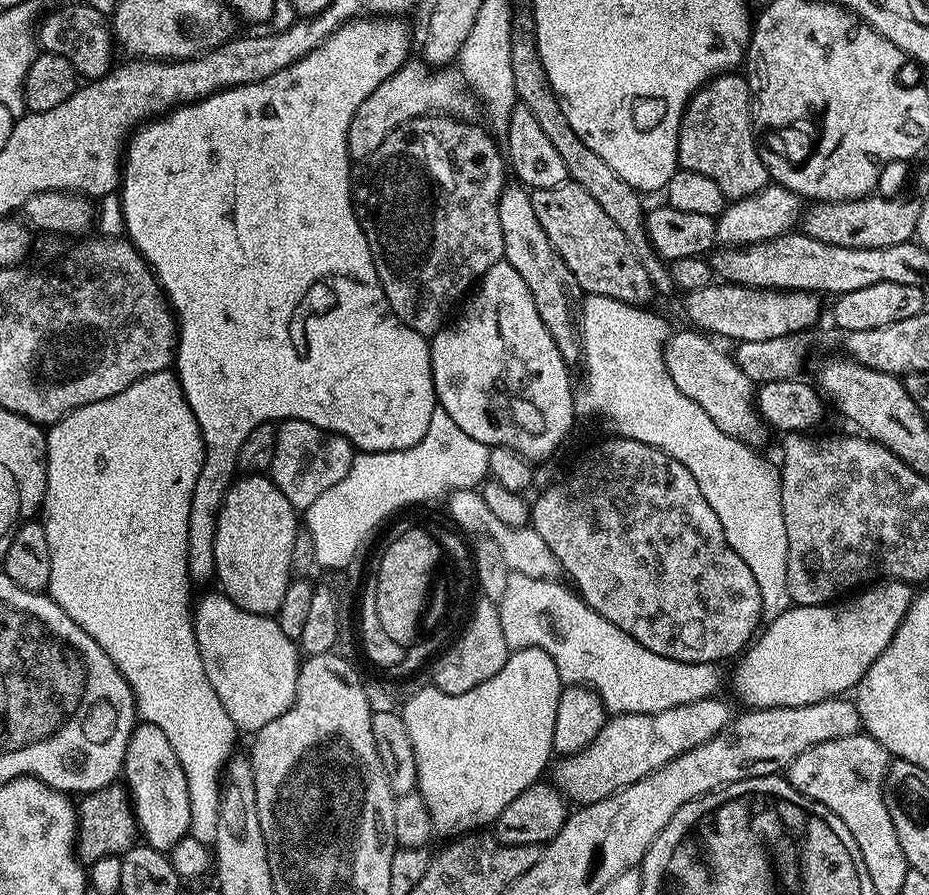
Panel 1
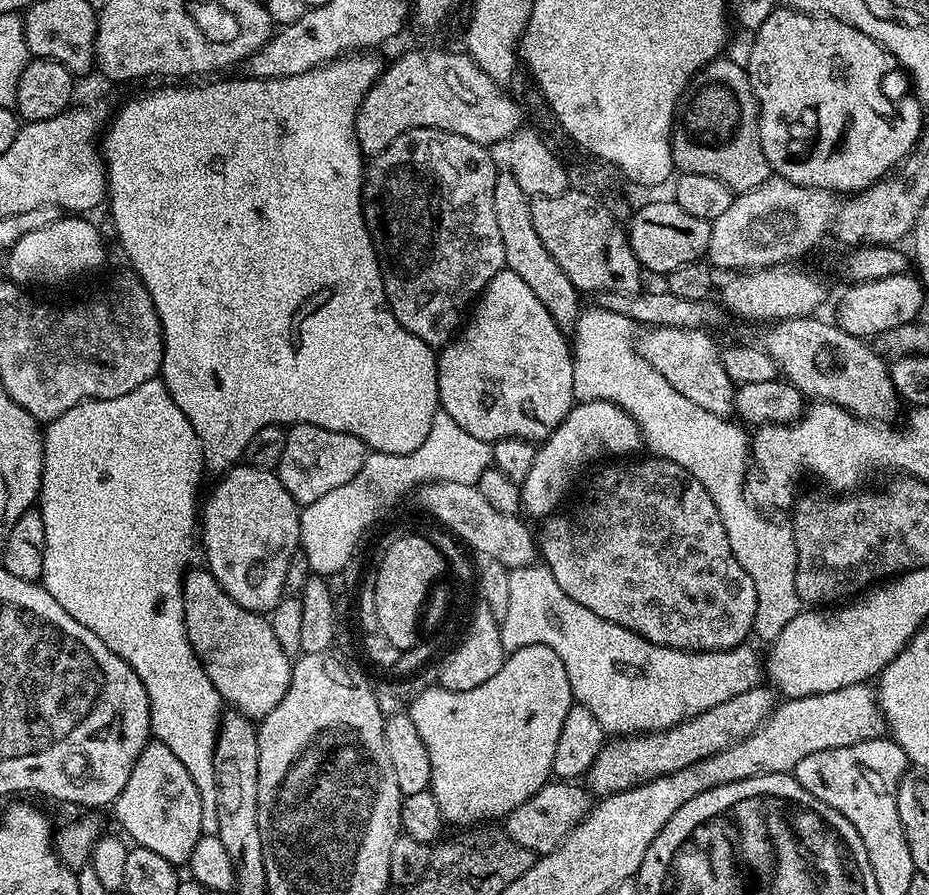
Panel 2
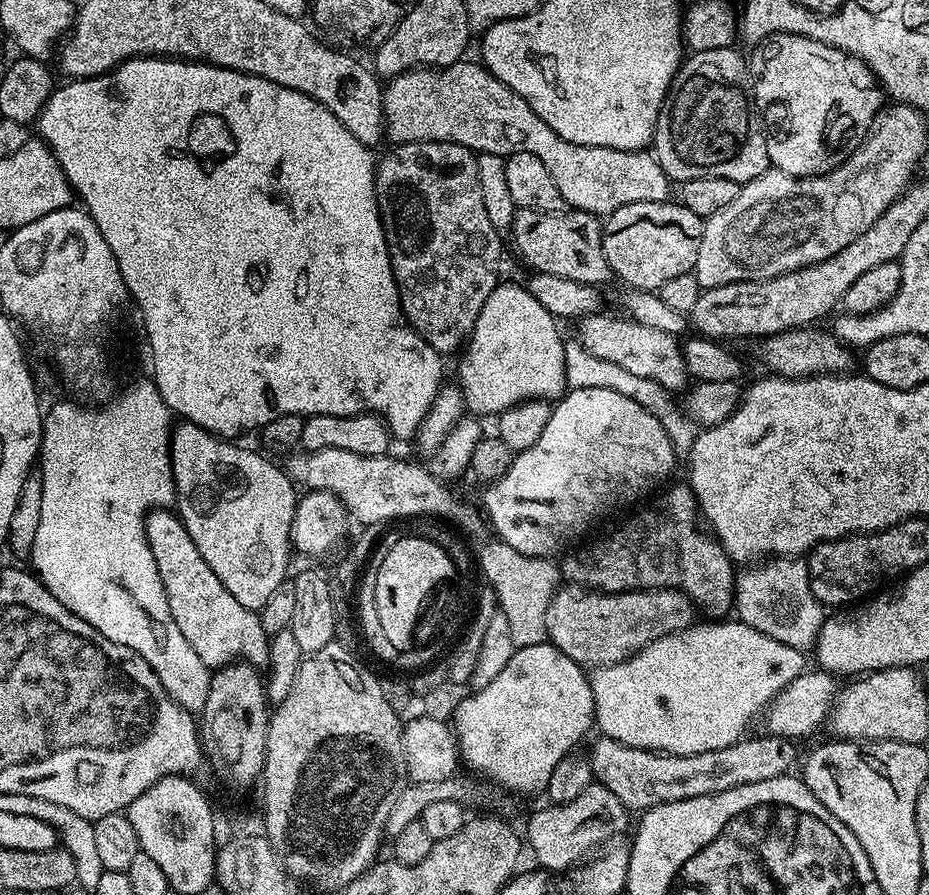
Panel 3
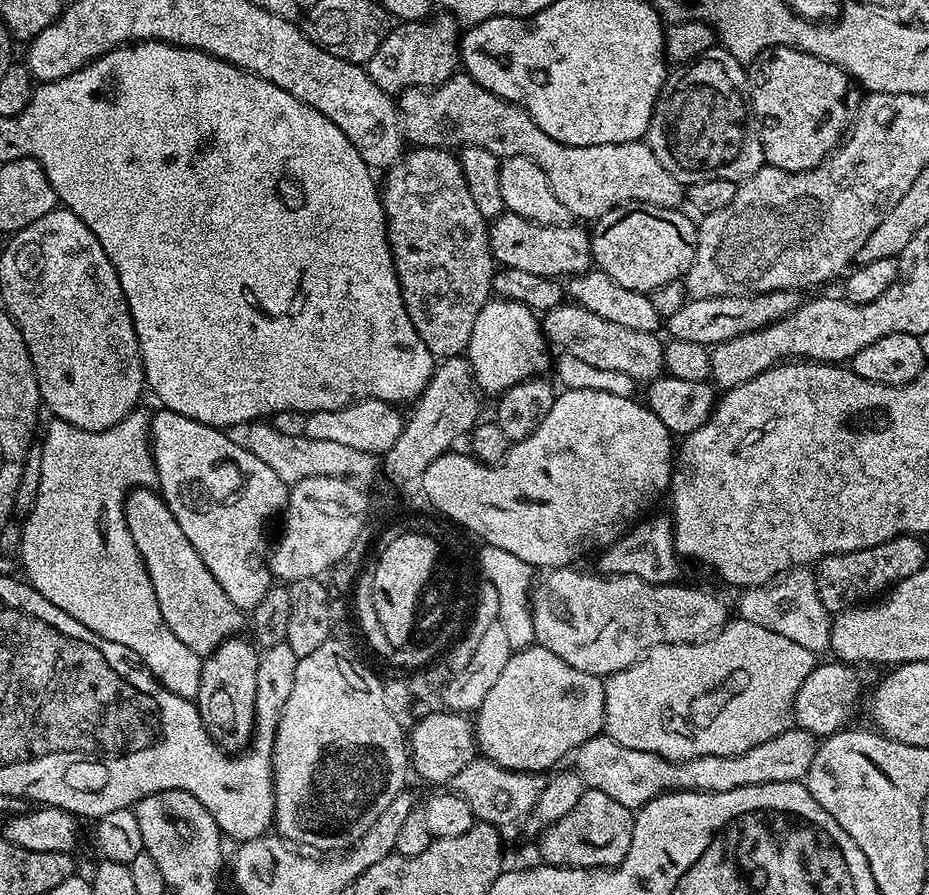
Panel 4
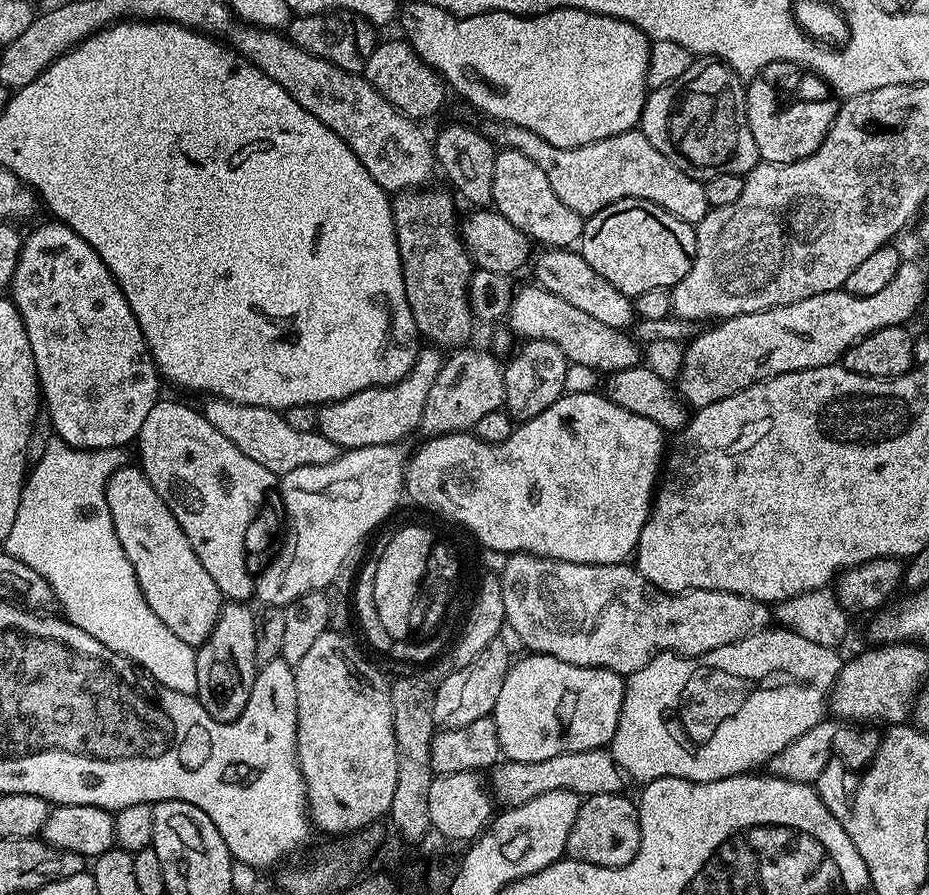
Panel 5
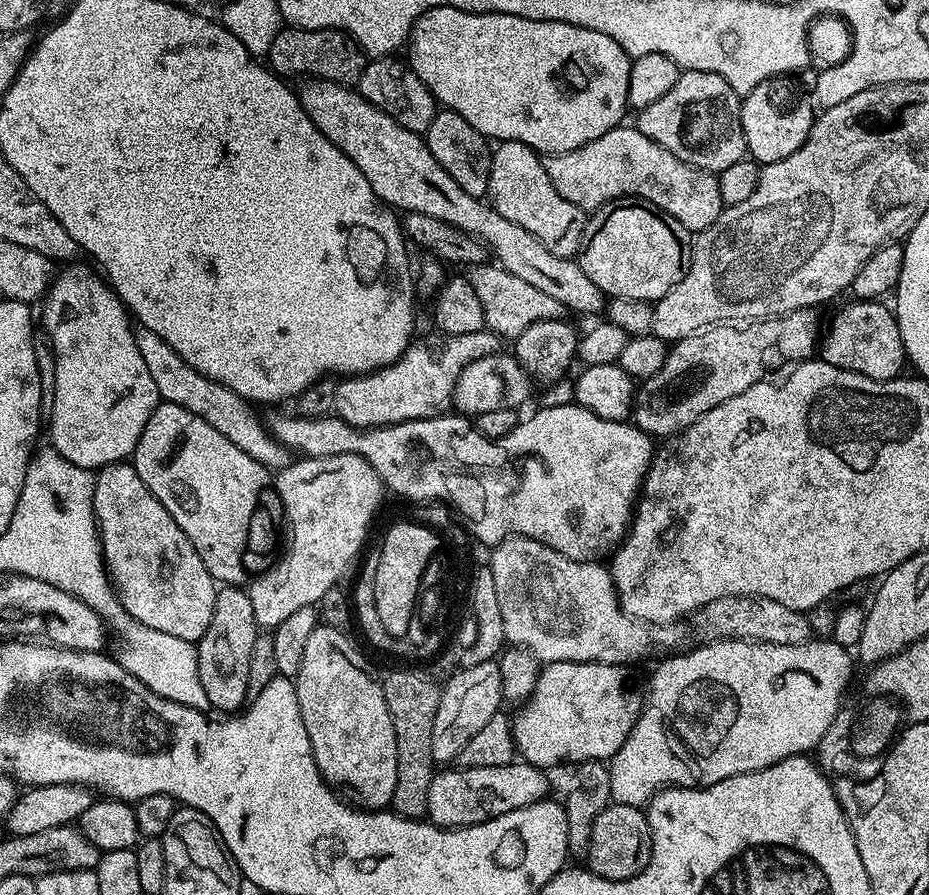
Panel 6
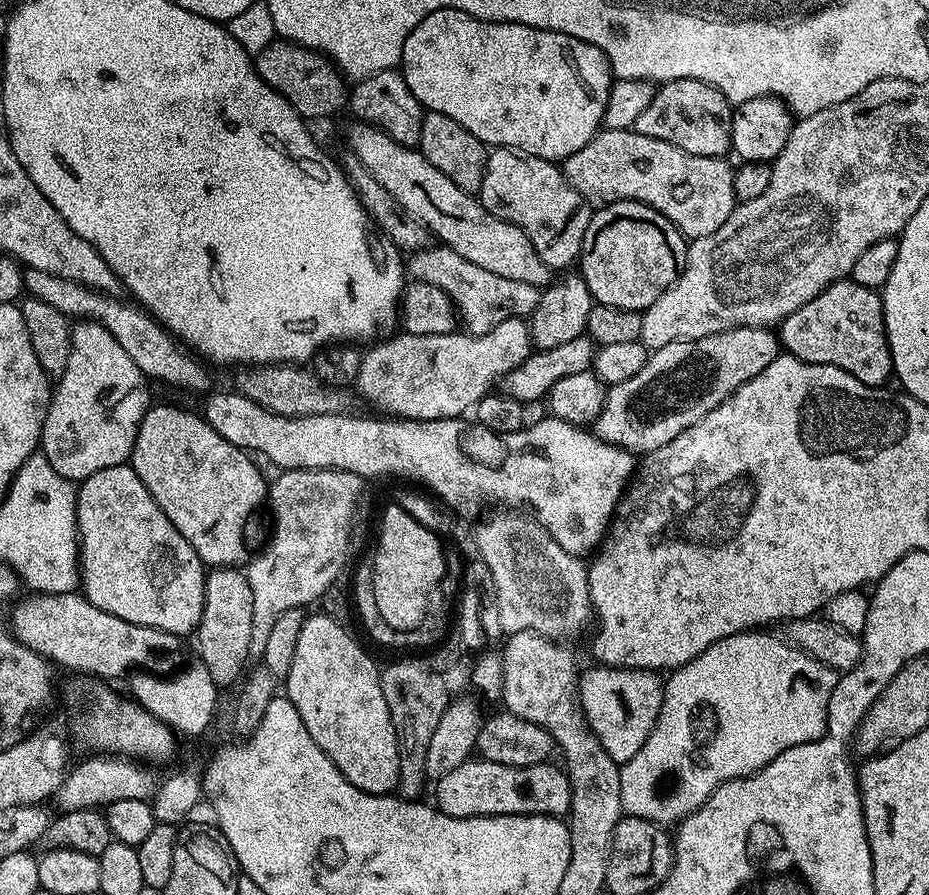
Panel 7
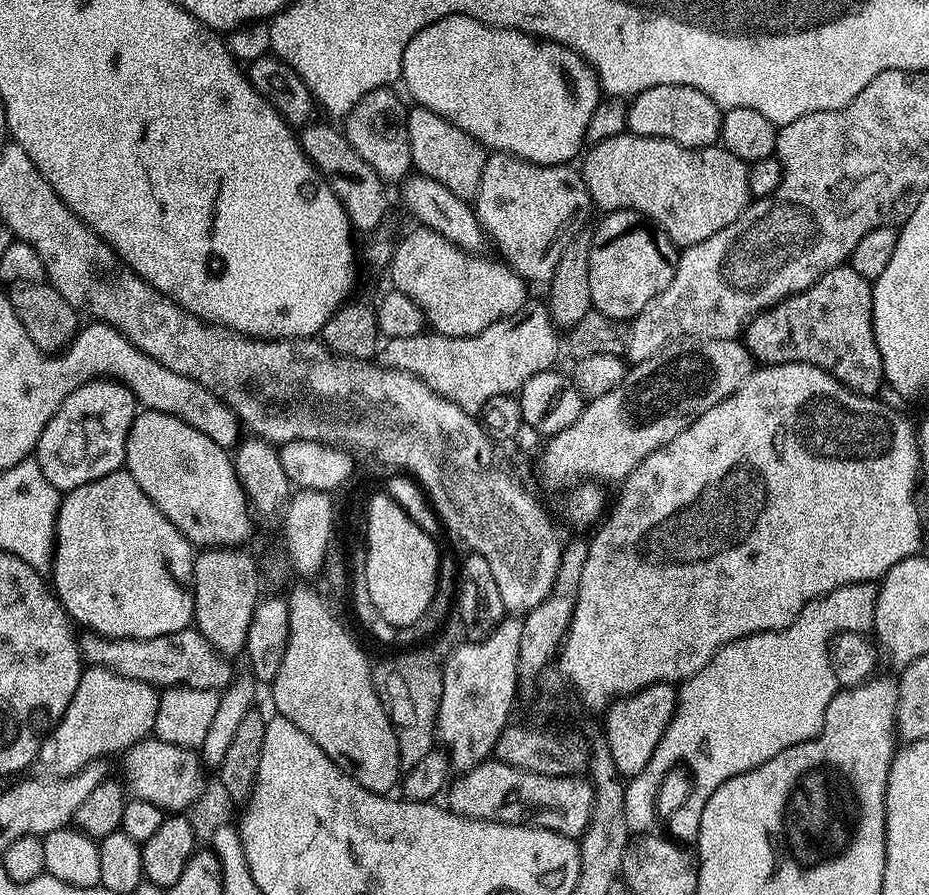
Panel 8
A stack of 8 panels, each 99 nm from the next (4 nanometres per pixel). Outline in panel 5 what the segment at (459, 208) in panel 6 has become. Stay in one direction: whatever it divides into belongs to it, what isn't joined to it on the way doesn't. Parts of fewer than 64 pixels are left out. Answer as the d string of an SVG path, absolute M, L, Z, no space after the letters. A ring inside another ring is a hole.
M243 22L234 24L232 33L226 37L227 43L258 66L258 70L274 78L274 82L278 82L278 86L282 86L282 90L293 96L306 111L314 114L318 122L334 130L334 134L354 150L358 162L366 166L370 178L374 178L385 192L399 194L429 183L432 168L434 172L434 144L430 136L420 129L423 127L417 121L403 116L393 104L386 102L363 75L342 70L302 50L279 31ZM554 248L544 250L540 257L535 257L531 265L532 272L536 275L535 283L539 287L545 288L550 294L558 294L562 302L570 302L570 306L575 306L577 310L583 310L585 314L590 314L590 318L598 318L605 326L628 330L634 324L634 304L622 290L610 286L586 258L582 258L579 251L567 248Z

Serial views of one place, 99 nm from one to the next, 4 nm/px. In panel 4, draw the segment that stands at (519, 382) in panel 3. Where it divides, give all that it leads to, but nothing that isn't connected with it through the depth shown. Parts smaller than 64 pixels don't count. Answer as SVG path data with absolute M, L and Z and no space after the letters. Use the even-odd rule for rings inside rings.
M492 298L484 305L478 314L478 322L474 322L474 334L466 353L481 387L503 390L521 379L527 379L533 373L532 367L546 345L541 323L535 316L533 309L527 304L521 304L519 300Z

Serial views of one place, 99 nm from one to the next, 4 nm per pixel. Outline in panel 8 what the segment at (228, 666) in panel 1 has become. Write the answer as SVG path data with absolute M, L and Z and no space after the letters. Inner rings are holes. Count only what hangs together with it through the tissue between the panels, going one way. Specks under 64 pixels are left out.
M126 470L111 472L94 482L86 482L77 488L67 489L63 493L60 509L56 515L56 546L52 553L52 566L50 569L50 584L54 589L61 606L68 611L77 625L85 624L85 629L91 630L97 636L109 636L111 640L121 640L122 638L158 638L162 634L174 634L178 630L189 627L193 623L194 602L192 601L191 591L184 588L176 581L176 576L172 572L191 573L194 563L194 548L189 544L188 539L173 526L170 518L158 510L150 502L146 490L134 482L134 478Z

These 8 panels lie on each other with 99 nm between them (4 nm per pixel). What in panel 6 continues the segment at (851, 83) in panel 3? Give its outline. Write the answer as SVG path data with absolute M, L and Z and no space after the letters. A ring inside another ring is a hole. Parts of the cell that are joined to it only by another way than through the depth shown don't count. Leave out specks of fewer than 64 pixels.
M788 78L764 80L754 90L750 90L741 99L740 117L742 118L742 134L746 138L747 155L757 164L773 164L782 162L782 158L790 158L812 129L814 111L800 97L800 92Z

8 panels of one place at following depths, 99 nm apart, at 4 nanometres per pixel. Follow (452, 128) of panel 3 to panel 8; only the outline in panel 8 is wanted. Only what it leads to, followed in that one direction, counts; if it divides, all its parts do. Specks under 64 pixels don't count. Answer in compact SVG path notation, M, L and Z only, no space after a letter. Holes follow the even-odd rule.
M626 130L621 136L606 138L606 142L591 145L583 153L583 160L582 175L597 209L604 208L600 210L605 213L617 212L623 208L634 210L658 225L680 250L698 242L706 242L710 234L718 234L718 230L730 226L730 222L734 222L748 209L753 199L748 177L749 161L730 154L730 150L722 146L687 148L662 138L633 136Z

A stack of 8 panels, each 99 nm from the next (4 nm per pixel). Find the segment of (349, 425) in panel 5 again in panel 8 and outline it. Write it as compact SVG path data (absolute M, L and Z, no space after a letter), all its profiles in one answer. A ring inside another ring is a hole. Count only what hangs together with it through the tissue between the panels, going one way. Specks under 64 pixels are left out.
M529 299L514 314L486 326L473 336L441 336L425 330L414 338L385 339L378 360L385 368L397 368L417 376L432 392L454 402L462 410L478 414L495 396L511 396L539 372L547 372L562 352L562 336L543 299Z

